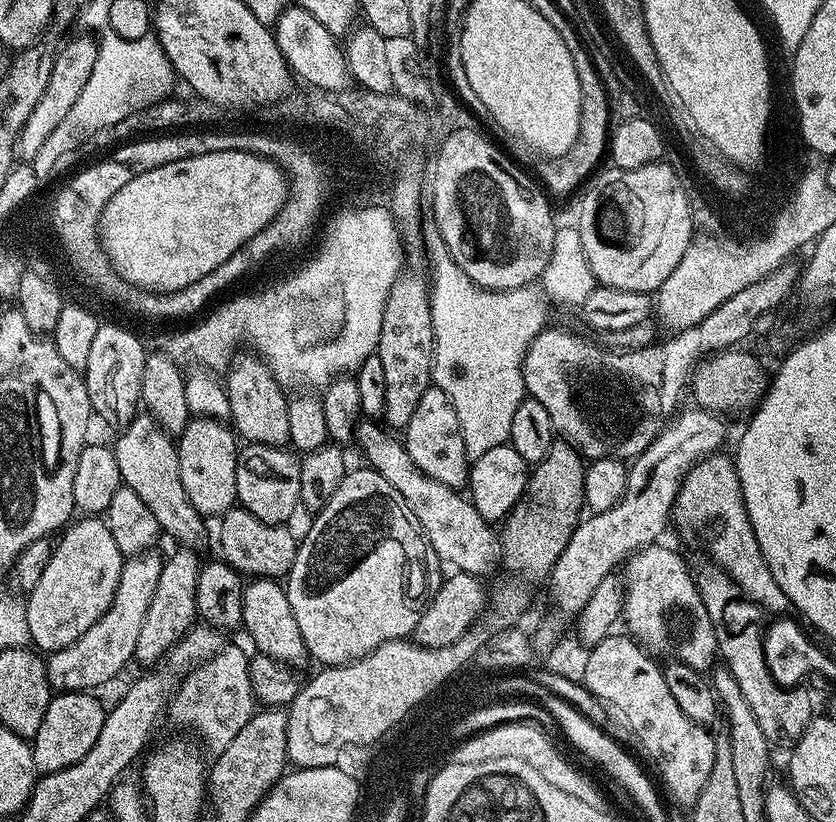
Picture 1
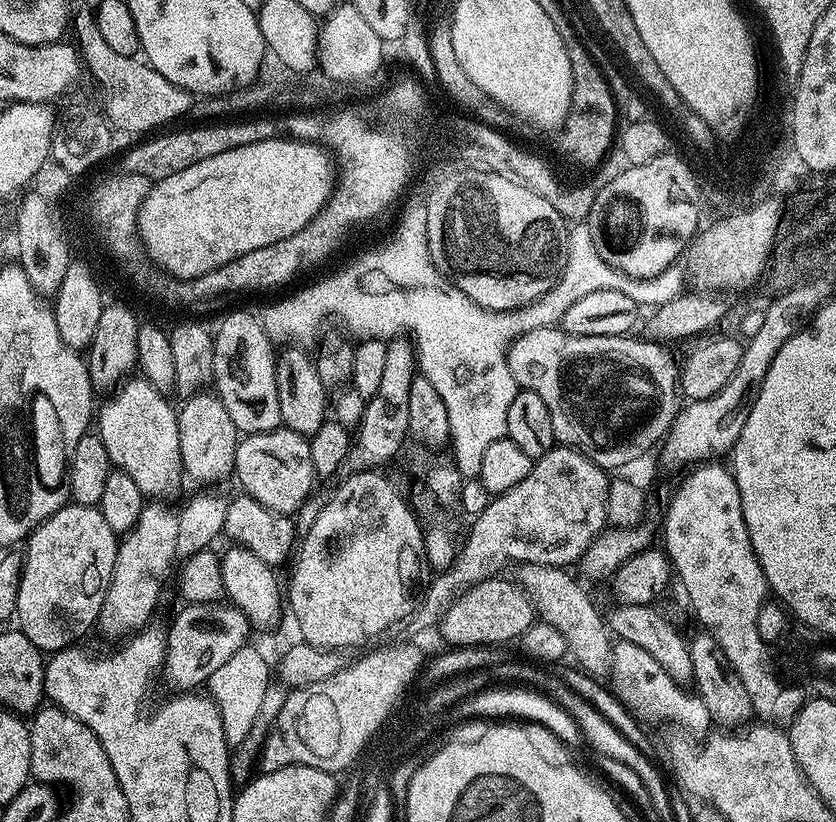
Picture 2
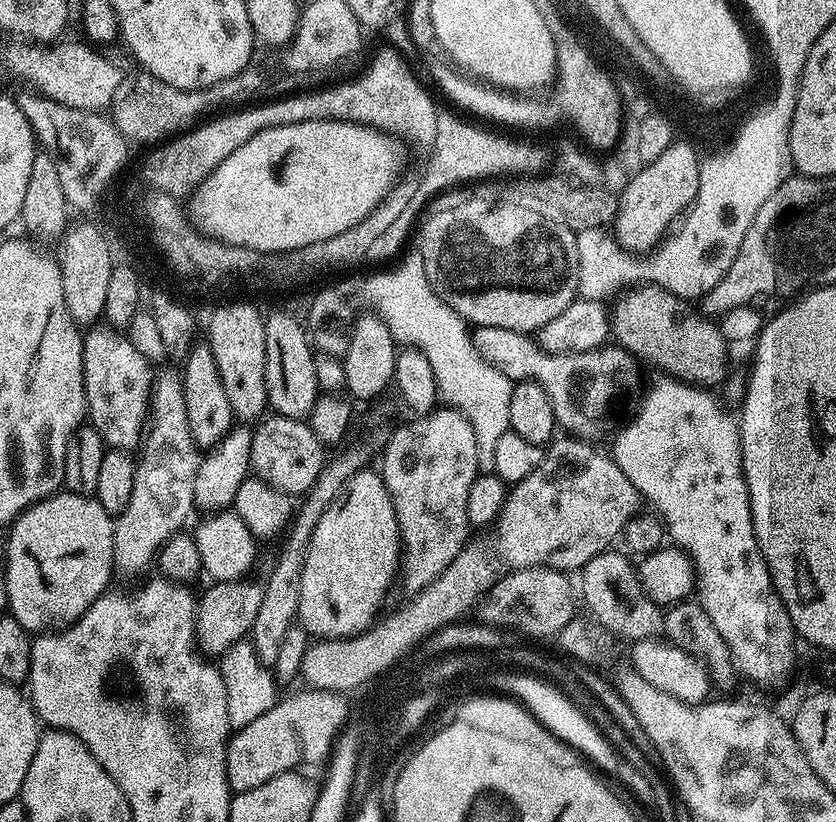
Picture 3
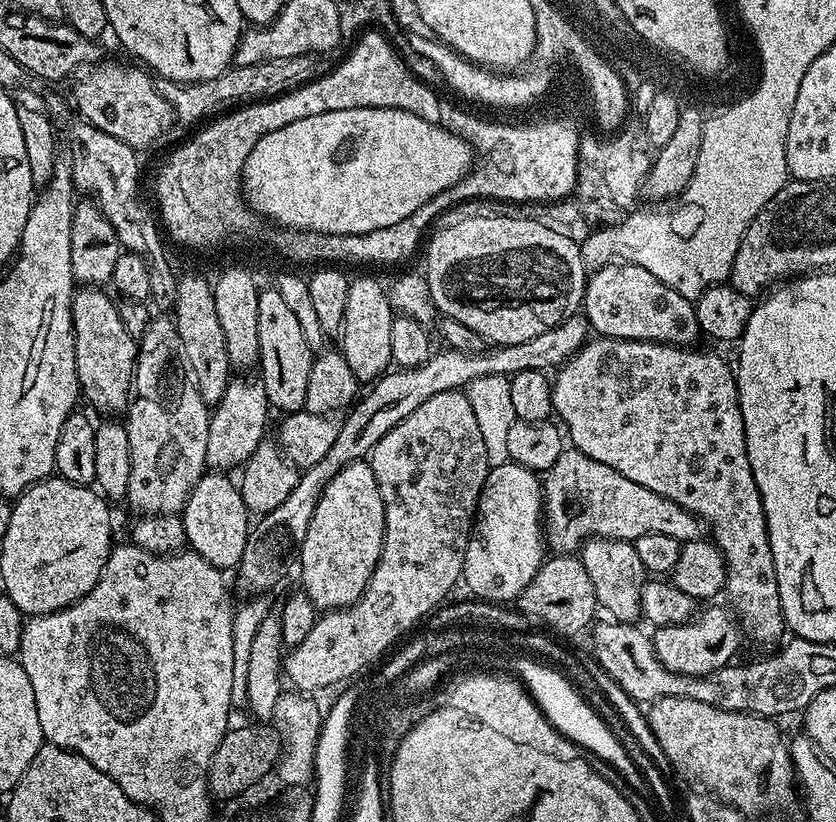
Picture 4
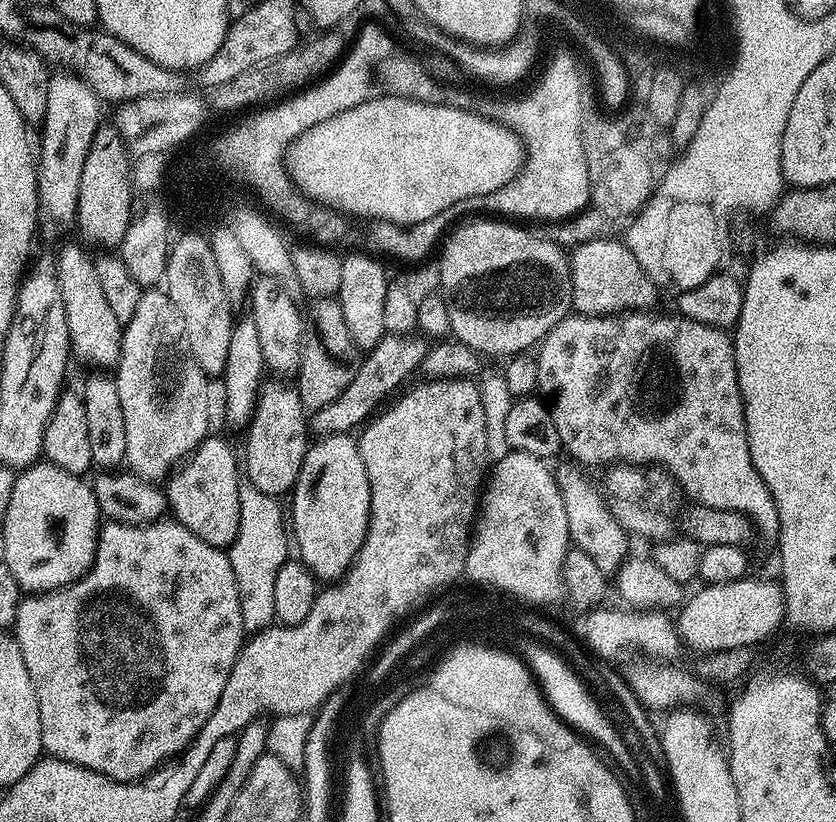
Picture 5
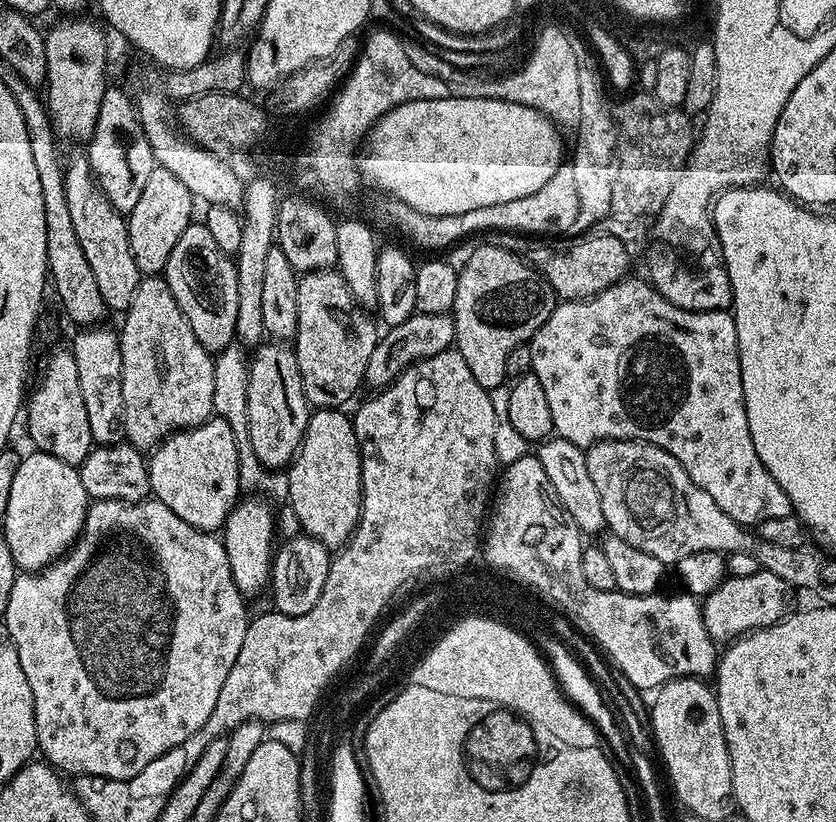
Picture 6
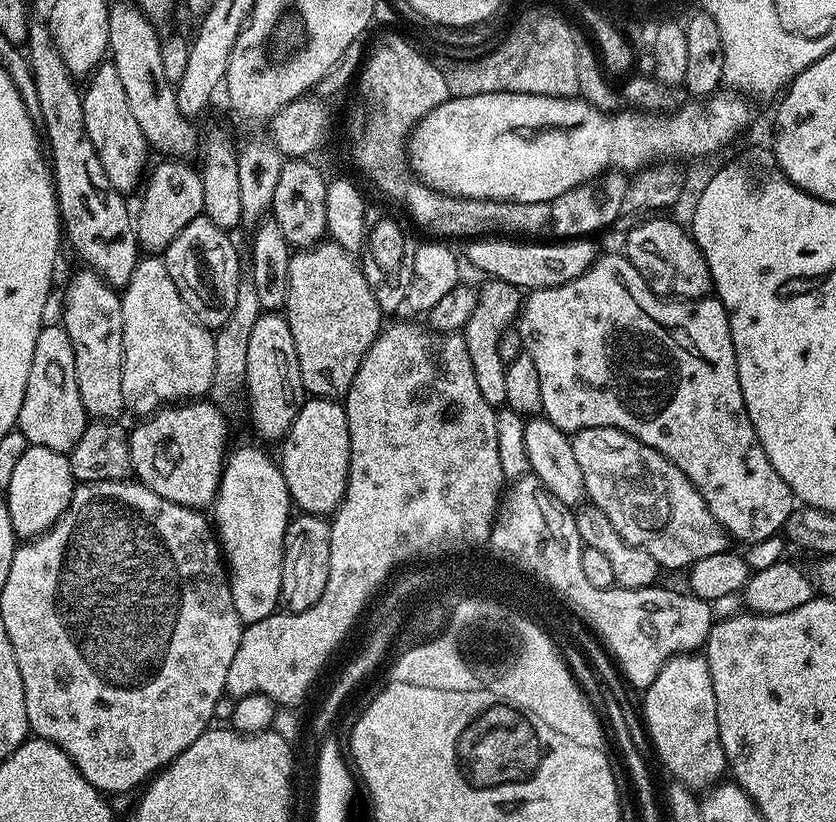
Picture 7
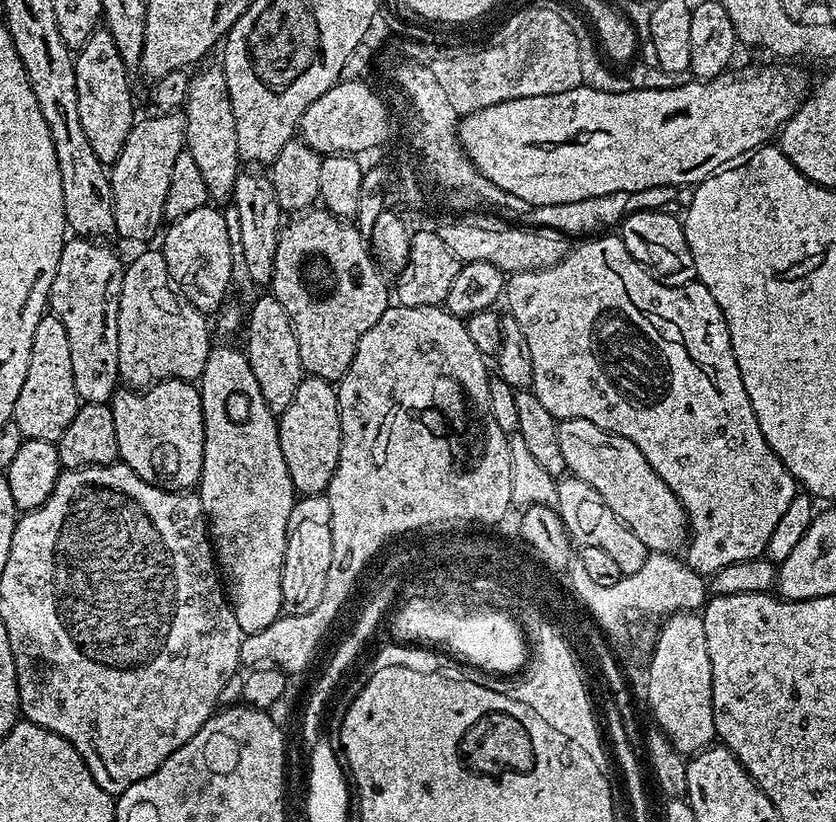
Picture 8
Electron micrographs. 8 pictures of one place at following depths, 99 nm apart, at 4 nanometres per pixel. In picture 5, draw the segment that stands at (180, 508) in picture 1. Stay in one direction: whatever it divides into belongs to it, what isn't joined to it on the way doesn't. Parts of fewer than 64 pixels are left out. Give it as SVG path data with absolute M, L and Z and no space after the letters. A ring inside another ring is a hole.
M75 243L62 245L60 253L54 256L58 290L62 290L62 306L66 310L68 346L71 355L89 364L92 370L112 370L120 363L124 329L106 303L93 253L88 253L91 251L83 243Z

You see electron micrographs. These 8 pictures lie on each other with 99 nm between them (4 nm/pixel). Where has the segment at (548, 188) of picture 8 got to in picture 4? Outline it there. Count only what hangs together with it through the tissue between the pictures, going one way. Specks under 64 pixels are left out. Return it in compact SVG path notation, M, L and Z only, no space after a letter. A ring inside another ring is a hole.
M399 107L382 108L354 108L334 109L328 113L310 114L310 118L298 118L298 122L290 122L284 128L273 128L261 136L252 145L252 152L246 158L242 173L242 192L246 197L247 207L261 216L267 218L271 223L297 232L321 232L328 235L354 235L366 234L367 231L381 229L382 226L393 225L402 218L409 217L413 208L426 200L432 192L440 191L445 184L456 180L457 176L467 176L473 167L474 149L467 144L456 132L449 132L447 128L440 127L439 123L432 123L426 118L420 118L406 109Z

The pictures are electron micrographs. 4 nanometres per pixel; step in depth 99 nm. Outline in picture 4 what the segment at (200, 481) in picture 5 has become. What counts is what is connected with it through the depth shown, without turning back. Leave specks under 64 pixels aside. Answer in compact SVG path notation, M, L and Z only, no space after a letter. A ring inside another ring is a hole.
M212 470L200 479L184 504L184 525L187 547L197 552L206 562L221 570L235 569L246 550L250 531L250 513L242 502L239 487L228 474Z

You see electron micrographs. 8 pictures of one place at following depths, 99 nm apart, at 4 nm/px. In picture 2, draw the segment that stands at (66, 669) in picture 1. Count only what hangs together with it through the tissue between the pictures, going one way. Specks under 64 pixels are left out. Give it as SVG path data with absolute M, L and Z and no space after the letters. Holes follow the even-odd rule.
M164 502L145 503L142 514L138 514L138 522L116 545L112 584L106 590L106 598L102 602L102 610L98 621L108 636L127 638L133 632L149 625L156 612L156 603L160 600L160 591L164 588L164 579L172 568L172 560L177 559L174 546L178 539L178 512Z

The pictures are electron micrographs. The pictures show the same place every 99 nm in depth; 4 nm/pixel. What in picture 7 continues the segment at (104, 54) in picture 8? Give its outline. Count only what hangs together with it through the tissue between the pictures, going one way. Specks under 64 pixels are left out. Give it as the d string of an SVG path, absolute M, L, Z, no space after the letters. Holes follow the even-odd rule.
M111 62L99 64L87 77L86 83L88 85L83 85L82 88L86 134L90 134L90 142L94 142L98 162L102 162L106 178L110 178L110 186L119 192L131 194L139 186L140 179L144 176L144 167L148 164L150 147L147 138L133 117L125 87Z

